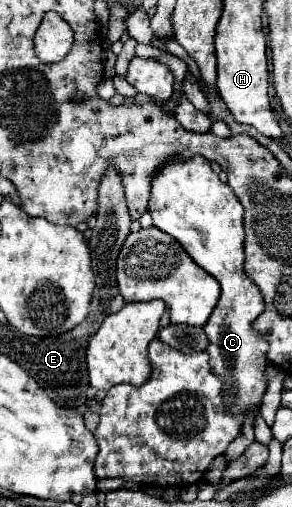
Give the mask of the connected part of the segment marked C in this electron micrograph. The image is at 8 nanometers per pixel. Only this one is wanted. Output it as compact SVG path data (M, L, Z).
M203 157L189 159L183 163L181 159L171 159L159 175L155 175L155 183L151 187L151 199L149 199L149 213L153 217L153 223L157 229L163 233L171 235L181 243L181 247L189 253L189 257L203 267L209 275L213 275L219 285L221 285L221 299L217 307L213 309L209 321L205 323L205 335L209 339L209 361L211 361L211 373L215 373L221 383L223 383L223 405L231 415L247 415L249 411L259 411L263 393L267 389L267 349L269 343L267 339L253 329L253 321L263 313L265 301L263 295L259 293L259 287L249 279L245 273L245 251L243 251L243 241L245 241L245 231L243 231L243 207L237 201L235 193L227 183L219 179L219 175L211 169L209 161Z

